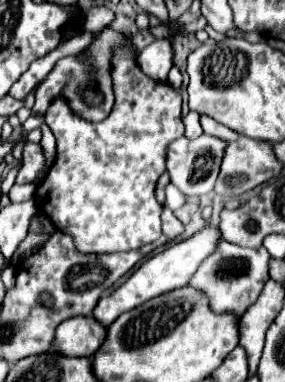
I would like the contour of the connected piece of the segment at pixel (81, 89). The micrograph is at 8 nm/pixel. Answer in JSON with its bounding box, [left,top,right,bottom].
[22,27,128,133]

